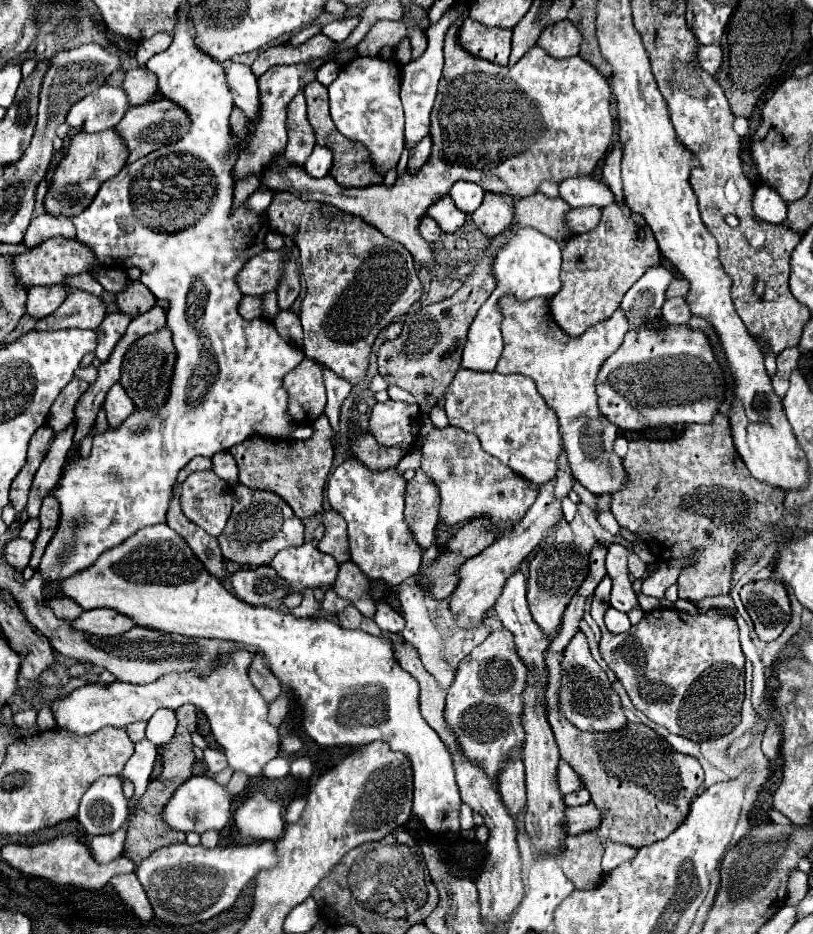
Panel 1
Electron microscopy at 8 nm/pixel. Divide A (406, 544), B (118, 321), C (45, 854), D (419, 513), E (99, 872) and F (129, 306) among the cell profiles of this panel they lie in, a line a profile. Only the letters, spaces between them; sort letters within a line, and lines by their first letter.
A
B
C E
D
F

